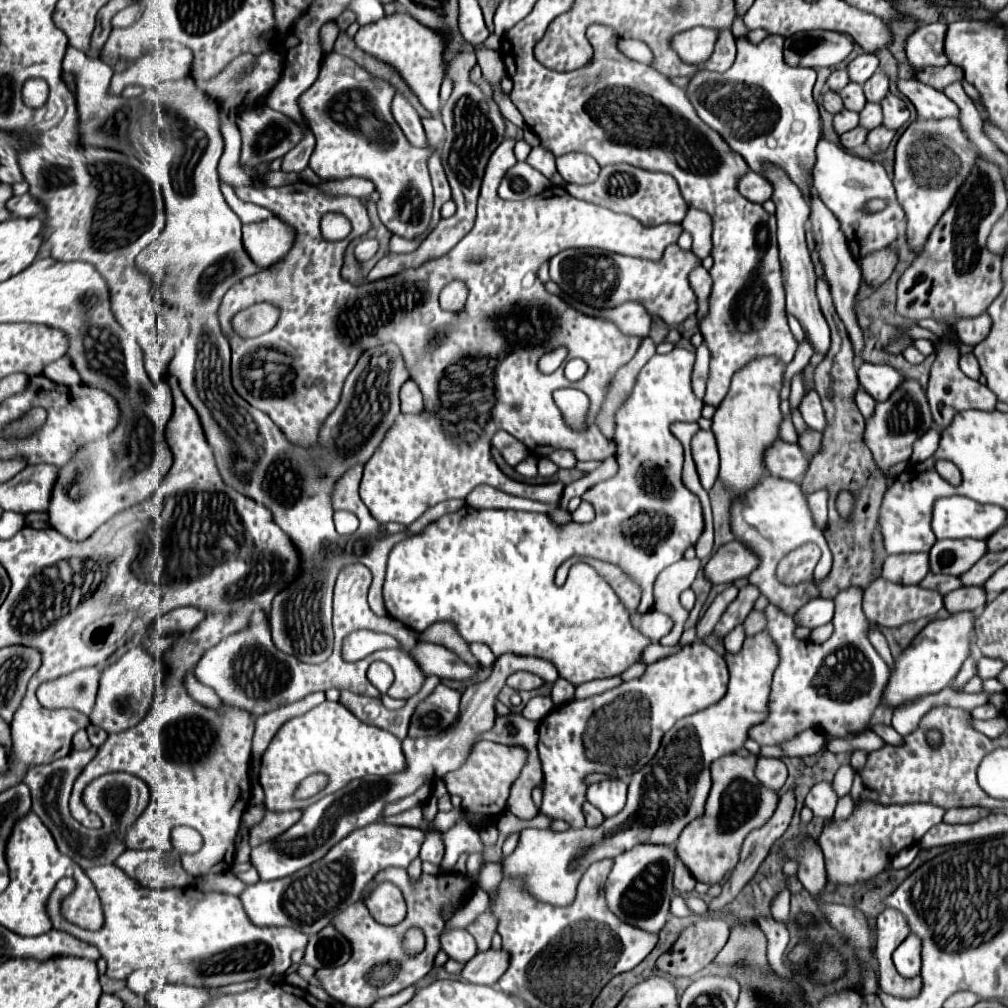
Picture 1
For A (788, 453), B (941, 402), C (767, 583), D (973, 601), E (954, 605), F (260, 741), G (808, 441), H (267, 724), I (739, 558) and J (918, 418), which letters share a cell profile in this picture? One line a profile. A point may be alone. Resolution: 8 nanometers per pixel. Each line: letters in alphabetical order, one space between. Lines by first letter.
A
B
C
D E
F H
G
I
J

